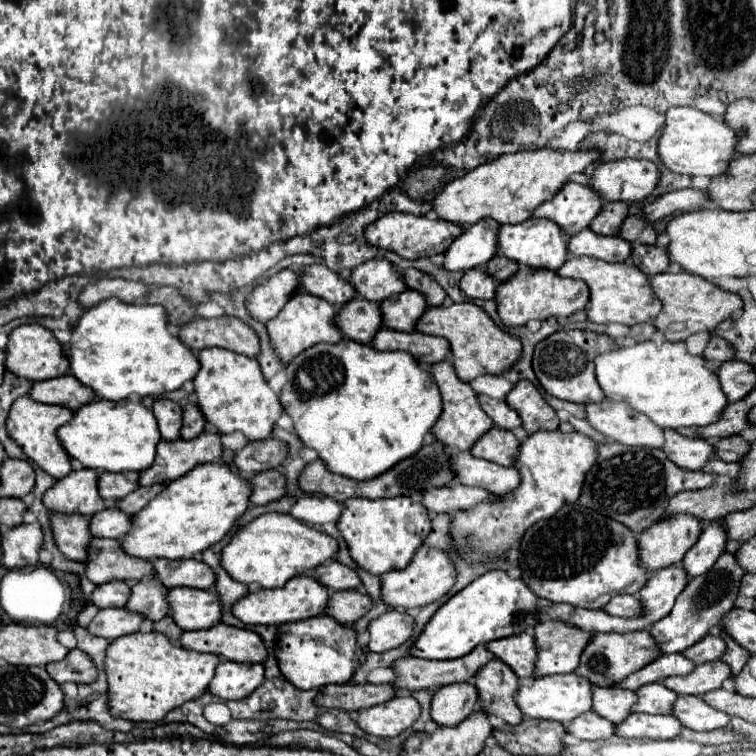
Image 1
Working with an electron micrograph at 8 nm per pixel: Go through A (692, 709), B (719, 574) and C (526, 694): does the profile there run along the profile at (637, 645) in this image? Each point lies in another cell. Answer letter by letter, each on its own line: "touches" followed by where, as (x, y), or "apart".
A: apart
B: touches (655, 641)
C: touches (583, 678)

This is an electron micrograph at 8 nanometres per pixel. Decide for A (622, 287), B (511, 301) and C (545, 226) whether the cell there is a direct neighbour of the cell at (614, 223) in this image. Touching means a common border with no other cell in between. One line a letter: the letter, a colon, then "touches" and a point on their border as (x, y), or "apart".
A: apart
B: apart
C: apart

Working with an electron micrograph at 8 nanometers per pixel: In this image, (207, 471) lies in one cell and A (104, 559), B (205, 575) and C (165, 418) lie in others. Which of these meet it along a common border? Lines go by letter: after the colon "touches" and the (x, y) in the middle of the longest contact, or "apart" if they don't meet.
A: touches (131, 555)
B: touches (174, 559)
C: apart

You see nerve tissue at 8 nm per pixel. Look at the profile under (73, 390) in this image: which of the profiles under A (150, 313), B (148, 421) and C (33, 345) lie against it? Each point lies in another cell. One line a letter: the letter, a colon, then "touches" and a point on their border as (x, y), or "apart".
A: touches (82, 384)
B: touches (83, 404)
C: touches (50, 377)

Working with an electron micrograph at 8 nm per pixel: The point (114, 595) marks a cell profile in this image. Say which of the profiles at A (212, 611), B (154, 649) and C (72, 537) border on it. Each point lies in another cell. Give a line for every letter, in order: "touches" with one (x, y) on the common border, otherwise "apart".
A: apart
B: apart
C: apart

